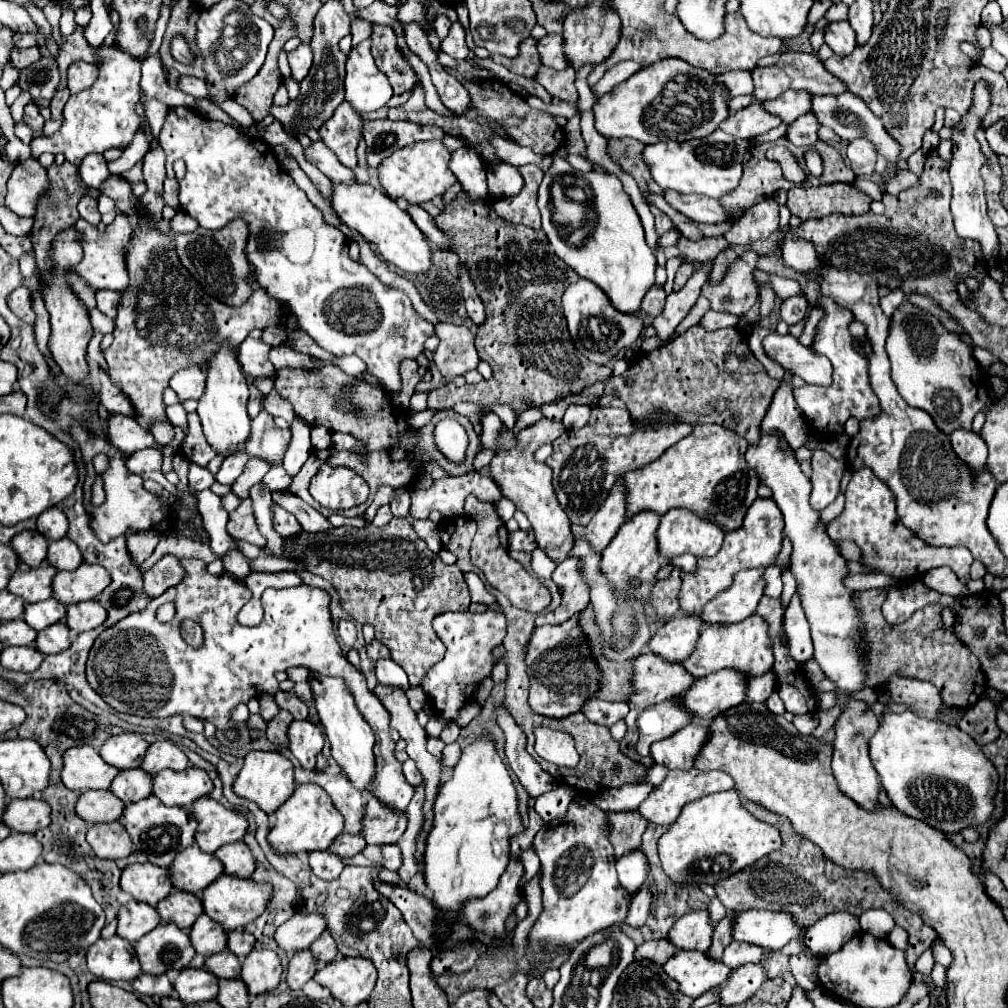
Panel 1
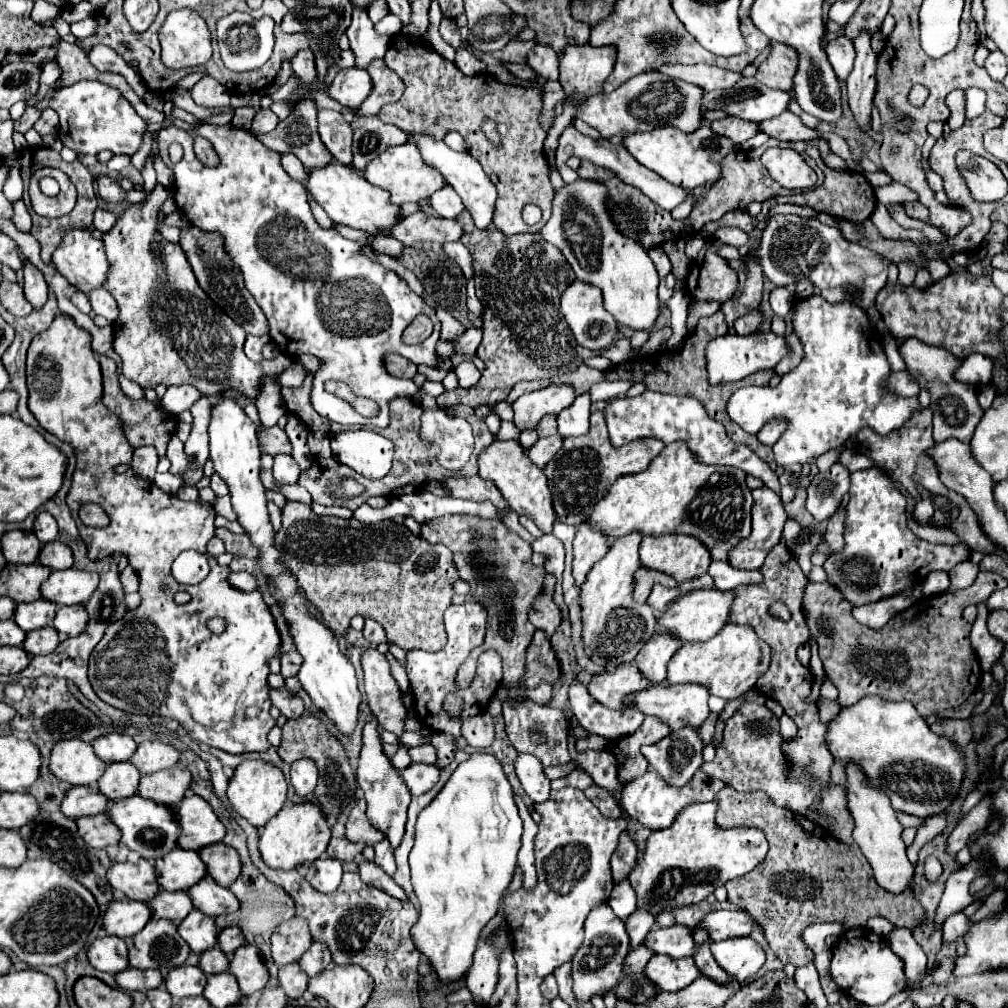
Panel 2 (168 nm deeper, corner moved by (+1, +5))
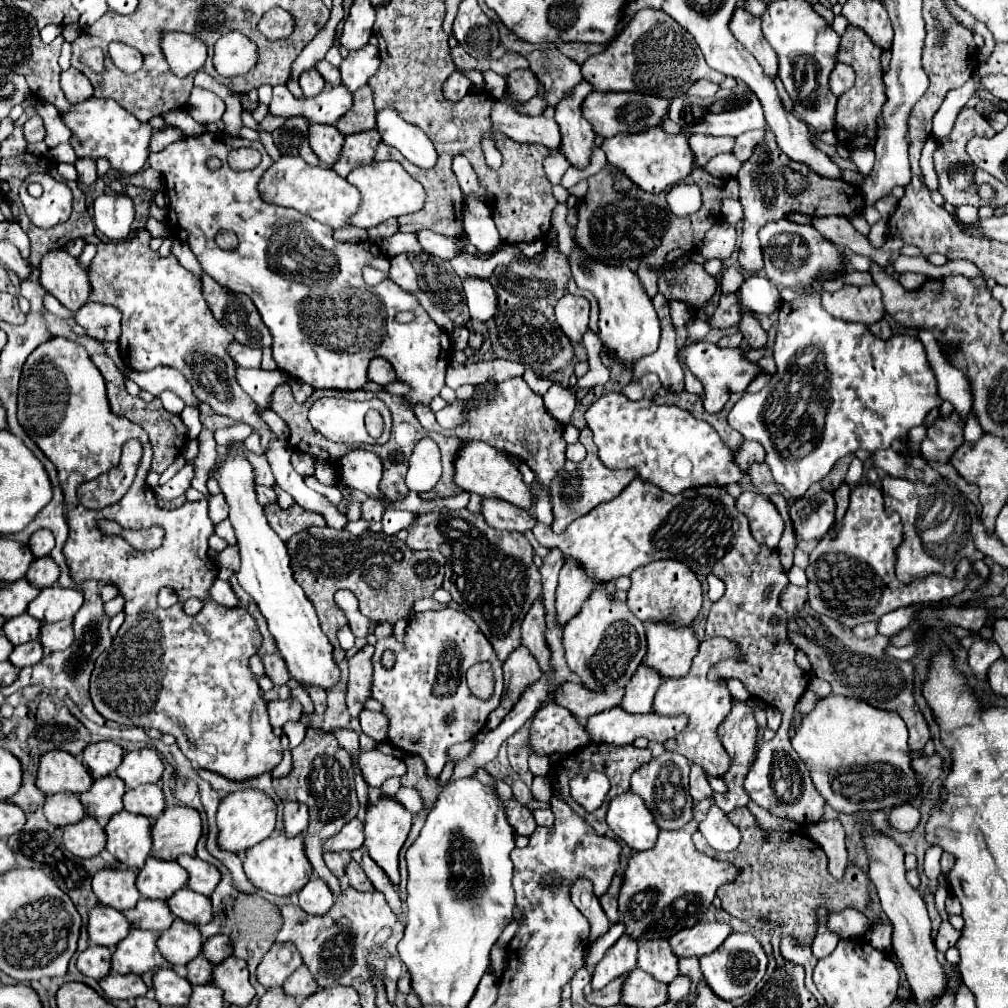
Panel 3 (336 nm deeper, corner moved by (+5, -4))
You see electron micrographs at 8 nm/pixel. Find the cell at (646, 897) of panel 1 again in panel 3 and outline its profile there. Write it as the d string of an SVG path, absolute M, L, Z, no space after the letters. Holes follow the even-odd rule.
M621 935L621 939L617 939L617 943L613 947L609 947L609 951L605 953L605 957L597 963L593 979L591 979L591 987L593 991L603 989L613 977L629 973L635 969L637 965L637 939L629 937L629 935Z

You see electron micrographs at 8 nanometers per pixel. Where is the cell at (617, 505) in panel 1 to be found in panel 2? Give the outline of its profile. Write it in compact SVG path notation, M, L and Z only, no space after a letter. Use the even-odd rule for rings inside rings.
M589 524L577 526L577 534L573 540L573 578L575 586L581 586L597 560L605 556L609 550L609 540L601 536L599 530L591 528Z

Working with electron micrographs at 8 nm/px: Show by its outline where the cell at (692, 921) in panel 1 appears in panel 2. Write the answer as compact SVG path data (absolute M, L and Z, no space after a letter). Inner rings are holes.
M675 924L671 928L653 928L645 936L643 944L649 950L653 950L655 954L665 954L673 960L693 956L693 952L695 952L693 934L683 924Z

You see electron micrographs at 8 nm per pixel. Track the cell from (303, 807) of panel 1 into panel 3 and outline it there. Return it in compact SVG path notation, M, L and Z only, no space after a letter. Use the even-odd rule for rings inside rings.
M283 831L257 843L257 847L251 847L245 851L243 857L243 869L245 875L255 887L269 891L273 895L291 895L291 891L299 891L313 875L313 867L309 859L305 857L305 833L287 837Z

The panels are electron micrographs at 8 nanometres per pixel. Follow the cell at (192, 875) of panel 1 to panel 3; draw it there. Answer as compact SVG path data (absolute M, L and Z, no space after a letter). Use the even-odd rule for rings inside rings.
M147 859L137 875L137 889L143 897L167 901L175 891L187 887L189 873L175 861Z

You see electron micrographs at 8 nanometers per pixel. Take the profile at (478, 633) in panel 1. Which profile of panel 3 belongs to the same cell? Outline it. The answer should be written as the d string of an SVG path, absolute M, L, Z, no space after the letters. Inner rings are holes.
M447 607L443 611L417 613L405 631L405 645L399 645L393 635L375 645L373 699L383 703L383 713L389 717L389 743L405 753L421 755L429 777L437 777L443 771L449 745L471 741L487 725L487 717L499 705L501 693L501 663L477 623L463 611ZM385 651L393 651L395 655L391 669L381 663ZM479 661L489 661L493 667L495 687L489 699L475 697L465 683L465 671ZM447 715L453 715L449 725L445 723Z

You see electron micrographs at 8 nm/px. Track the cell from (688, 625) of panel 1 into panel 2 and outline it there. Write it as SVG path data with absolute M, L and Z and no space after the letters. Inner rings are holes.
M669 634L653 636L637 654L635 666L639 668L641 676L645 676L645 680L657 686L665 680L667 662L679 648L681 648L681 642L677 642L675 638L669 638Z

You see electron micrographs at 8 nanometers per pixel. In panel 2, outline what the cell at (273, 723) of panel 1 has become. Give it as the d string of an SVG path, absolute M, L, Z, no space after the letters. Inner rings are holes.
M301 716L295 720L287 720L287 724L283 726L283 744L277 752L279 752L281 760L287 764L291 764L293 760L301 760L301 758L309 758L309 760L317 762L319 784L315 788L315 798L317 798L317 804L321 806L321 812L325 814L325 818L339 816L341 812L345 812L347 808L353 806L355 774L349 766L349 756L347 756L343 744L339 742L337 734L329 732L325 722L321 722L315 716Z

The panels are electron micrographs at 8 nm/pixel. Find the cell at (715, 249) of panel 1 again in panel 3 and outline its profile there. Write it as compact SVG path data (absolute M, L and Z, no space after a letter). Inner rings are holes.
M687 263L681 271L667 271L659 279L659 293L669 301L683 301L701 311L717 293L717 279L711 277L703 265Z

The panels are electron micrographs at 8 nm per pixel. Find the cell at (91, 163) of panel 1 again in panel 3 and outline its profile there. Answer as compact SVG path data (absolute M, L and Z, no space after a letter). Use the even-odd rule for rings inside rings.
M99 195L93 203L95 227L109 239L125 239L135 217L133 201L123 195Z

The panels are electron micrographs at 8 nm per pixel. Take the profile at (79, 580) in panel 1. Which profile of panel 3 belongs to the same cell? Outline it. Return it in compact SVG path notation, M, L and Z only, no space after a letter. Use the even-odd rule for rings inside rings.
M45 587L41 593L29 603L27 613L37 617L43 623L55 621L73 621L75 613L81 609L85 597L81 589L65 589L65 587Z

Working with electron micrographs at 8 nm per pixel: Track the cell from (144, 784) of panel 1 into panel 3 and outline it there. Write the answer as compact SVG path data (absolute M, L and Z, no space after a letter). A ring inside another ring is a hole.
M107 775L95 779L93 787L87 793L81 793L79 799L85 803L85 811L89 817L109 819L117 811L123 809L125 783L117 775Z

